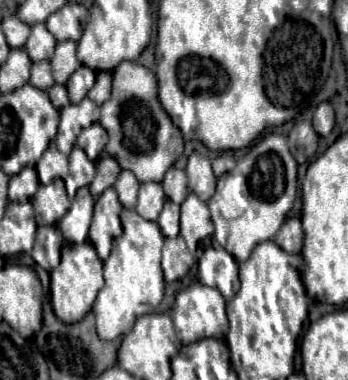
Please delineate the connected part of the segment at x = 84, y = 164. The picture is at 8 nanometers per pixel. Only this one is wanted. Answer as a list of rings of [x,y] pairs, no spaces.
[[[73,147],[69,155],[69,177],[65,179],[65,187],[69,197],[75,195],[75,191],[83,185],[89,185],[95,175],[95,163],[81,151],[81,147]]]

